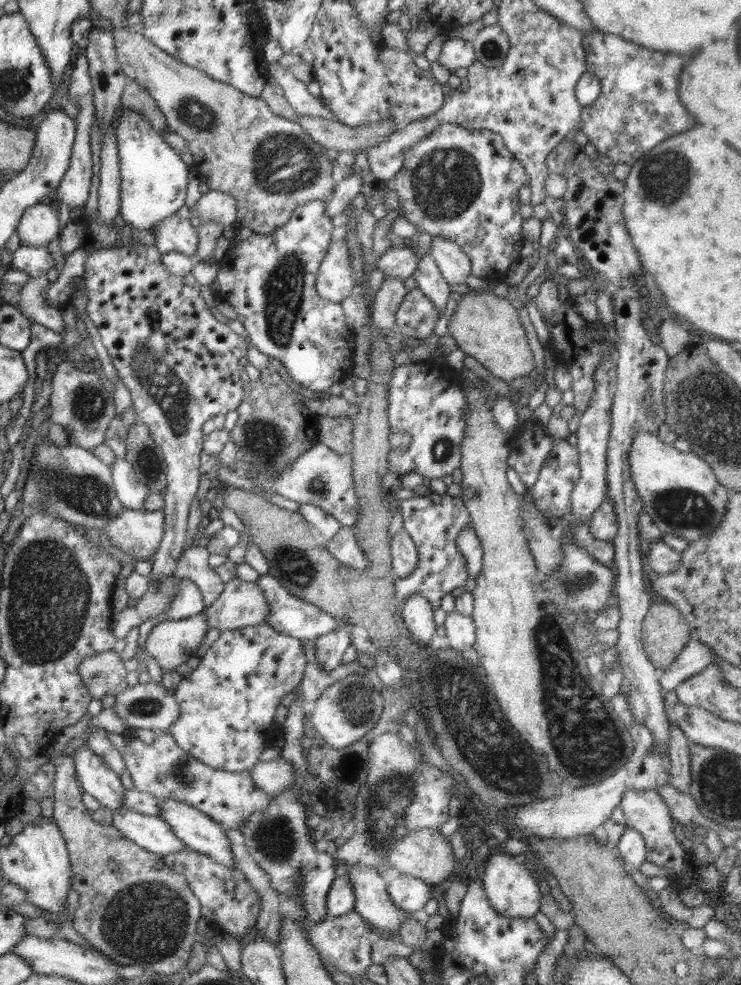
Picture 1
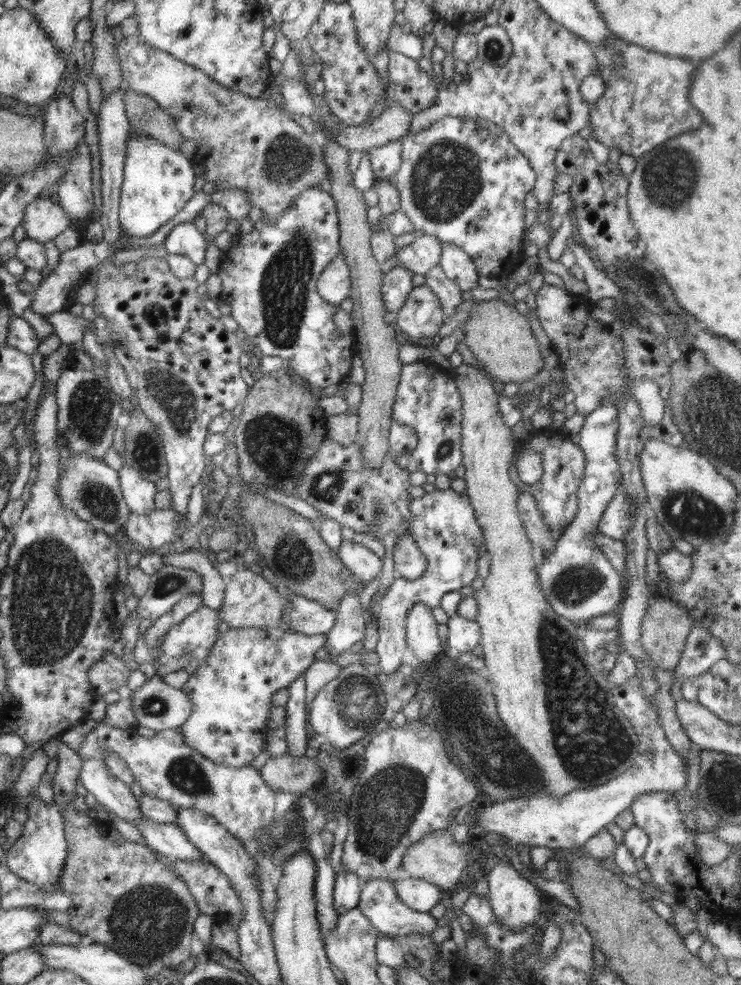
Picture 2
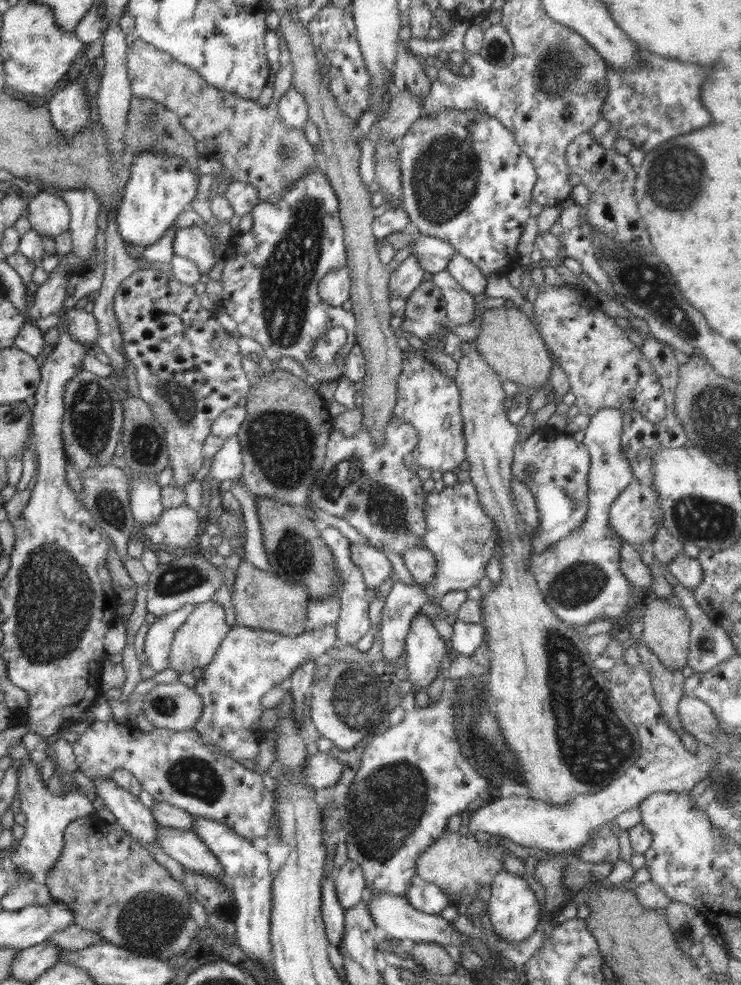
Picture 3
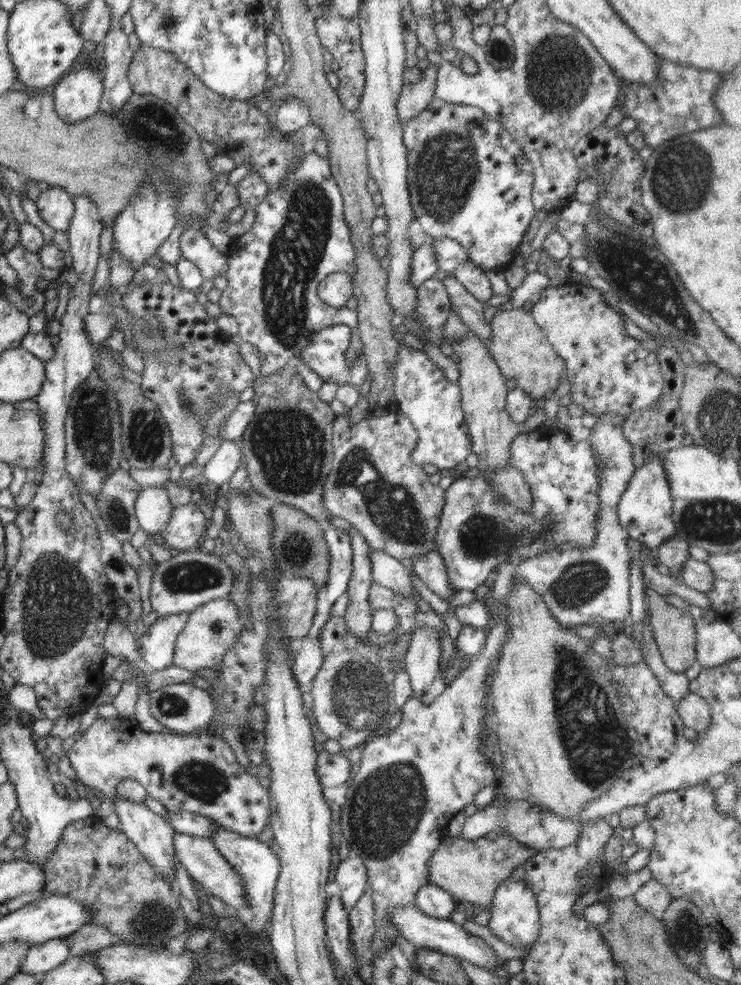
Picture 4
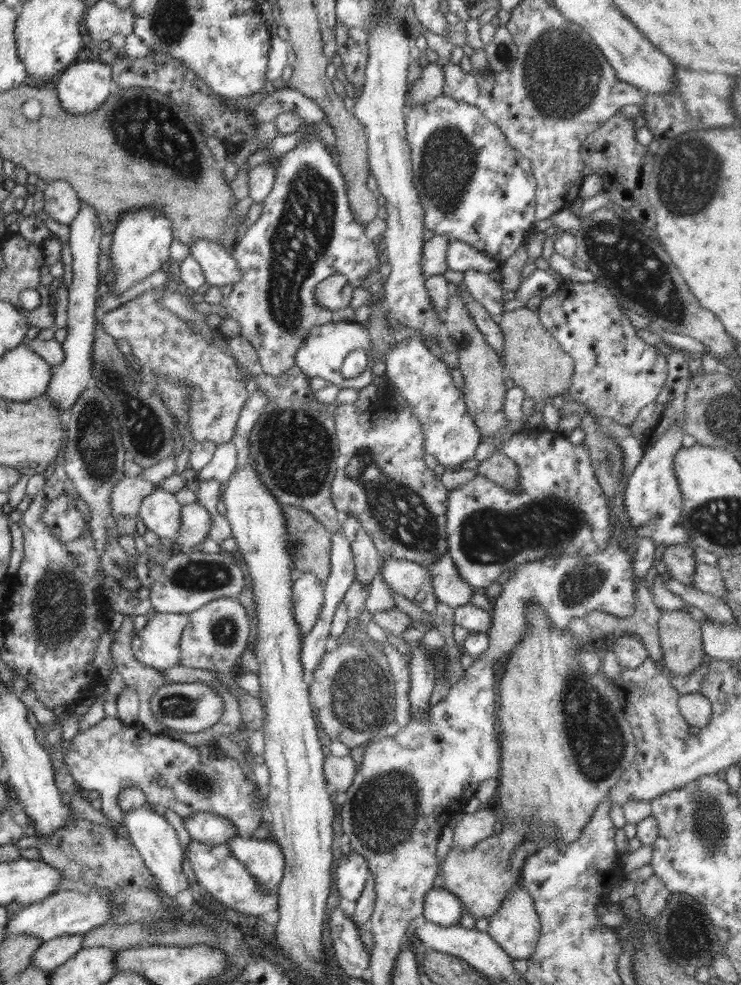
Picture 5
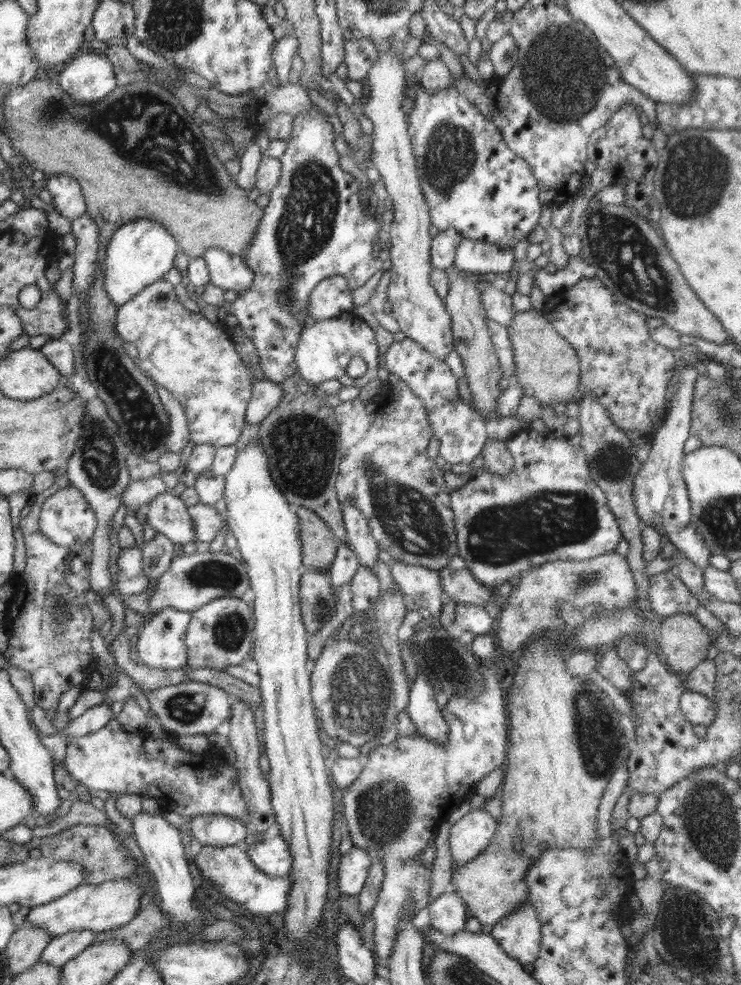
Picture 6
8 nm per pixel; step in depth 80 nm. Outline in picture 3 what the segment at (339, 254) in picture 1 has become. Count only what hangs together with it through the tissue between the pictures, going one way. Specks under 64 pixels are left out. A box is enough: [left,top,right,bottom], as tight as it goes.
[317,267,351,306]

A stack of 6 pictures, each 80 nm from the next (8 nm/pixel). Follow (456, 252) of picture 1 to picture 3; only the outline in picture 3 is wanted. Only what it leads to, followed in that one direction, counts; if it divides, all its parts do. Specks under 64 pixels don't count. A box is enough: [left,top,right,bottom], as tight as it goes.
[445,253,486,295]

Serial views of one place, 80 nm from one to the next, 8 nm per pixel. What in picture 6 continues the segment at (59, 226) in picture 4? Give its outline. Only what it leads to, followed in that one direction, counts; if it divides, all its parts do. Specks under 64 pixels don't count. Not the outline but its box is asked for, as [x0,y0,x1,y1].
[46,174,87,220]

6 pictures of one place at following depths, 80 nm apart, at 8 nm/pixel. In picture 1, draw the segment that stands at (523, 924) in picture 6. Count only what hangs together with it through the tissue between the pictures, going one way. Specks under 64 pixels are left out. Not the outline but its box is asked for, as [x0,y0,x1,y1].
[482,852,542,919]

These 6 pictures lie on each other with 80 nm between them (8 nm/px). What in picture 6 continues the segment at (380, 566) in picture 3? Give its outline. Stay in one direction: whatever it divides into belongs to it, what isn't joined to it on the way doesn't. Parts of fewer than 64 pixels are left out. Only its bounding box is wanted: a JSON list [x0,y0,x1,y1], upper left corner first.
[390,561,445,613]

